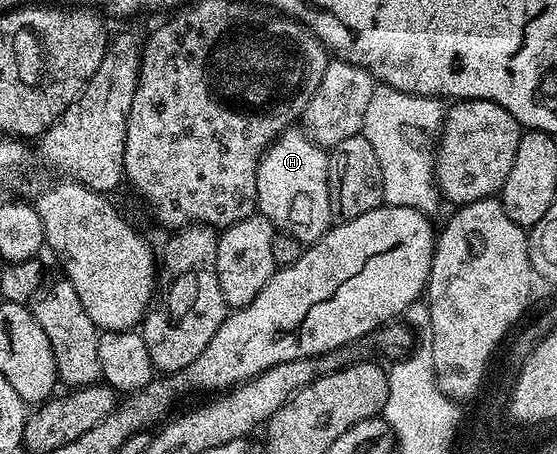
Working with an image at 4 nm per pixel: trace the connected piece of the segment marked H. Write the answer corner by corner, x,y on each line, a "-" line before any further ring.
291,127
270,143
258,161
256,171
257,212
274,224
275,230
287,233
303,243
321,239
331,228
330,192
328,191
327,150
306,136
301,128

